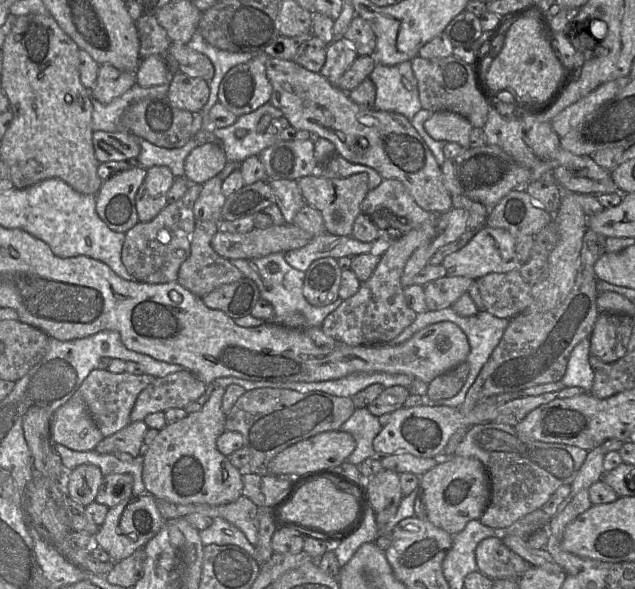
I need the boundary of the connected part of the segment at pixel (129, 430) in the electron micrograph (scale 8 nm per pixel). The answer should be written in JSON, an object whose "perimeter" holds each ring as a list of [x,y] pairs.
{"perimeter":[[[144,421],[130,422],[118,432],[104,437],[94,451],[100,454],[126,452],[132,457],[136,457],[140,455],[144,444],[144,435],[148,428]]]}

